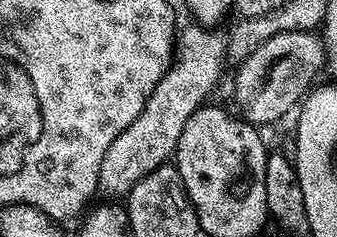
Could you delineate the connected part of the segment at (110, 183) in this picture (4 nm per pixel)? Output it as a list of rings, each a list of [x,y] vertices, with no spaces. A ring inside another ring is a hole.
[[[192,25],[182,26],[175,36],[175,58],[169,72],[155,85],[143,113],[111,141],[111,149],[99,165],[100,194],[105,197],[128,197],[131,189],[155,169],[166,166],[176,156],[179,137],[183,137],[183,125],[187,117],[195,113],[206,102],[209,94],[218,90],[224,65],[227,65],[228,38],[226,32],[212,27]],[[223,68],[223,69],[222,69]],[[105,194],[105,195],[104,195]],[[121,195],[121,196],[117,196]]]

